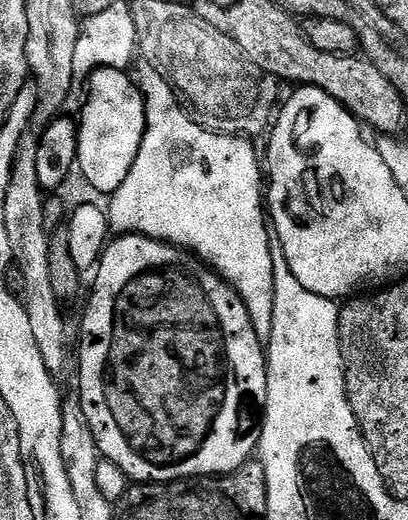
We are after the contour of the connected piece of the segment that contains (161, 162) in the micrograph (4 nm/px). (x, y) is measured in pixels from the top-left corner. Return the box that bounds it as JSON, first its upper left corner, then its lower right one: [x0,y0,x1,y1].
[111,61,275,341]

